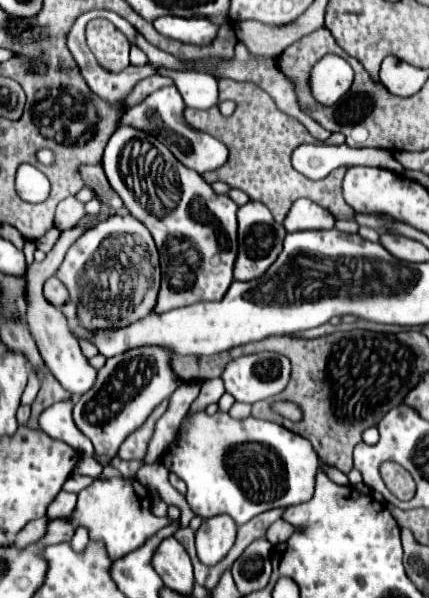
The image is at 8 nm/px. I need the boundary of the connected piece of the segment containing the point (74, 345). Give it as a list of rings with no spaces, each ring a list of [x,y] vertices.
[[[102,213],[98,219],[94,219],[94,221],[92,221],[90,225],[86,225],[86,227],[74,227],[74,229],[62,231],[58,243],[56,243],[54,249],[46,255],[46,259],[44,259],[42,263],[36,263],[36,261],[34,261],[32,265],[28,265],[28,271],[26,271],[26,277],[28,277],[28,309],[26,309],[26,315],[28,315],[30,333],[32,333],[32,337],[34,337],[34,341],[36,341],[36,345],[38,345],[38,351],[40,351],[44,363],[48,365],[50,373],[52,373],[52,375],[62,383],[62,387],[68,389],[74,397],[86,393],[86,391],[94,385],[94,379],[96,379],[96,373],[98,373],[98,371],[96,371],[94,367],[90,367],[90,363],[86,361],[86,357],[82,355],[80,345],[78,345],[76,337],[72,335],[72,331],[70,331],[70,327],[68,327],[66,317],[62,315],[62,311],[58,311],[54,305],[50,305],[50,303],[44,299],[44,295],[42,295],[42,285],[44,285],[44,281],[46,281],[48,277],[52,277],[52,275],[58,271],[58,267],[60,267],[60,263],[62,263],[68,247],[70,247],[86,229],[94,227],[96,223],[104,221],[106,217],[108,217],[108,213]]]

